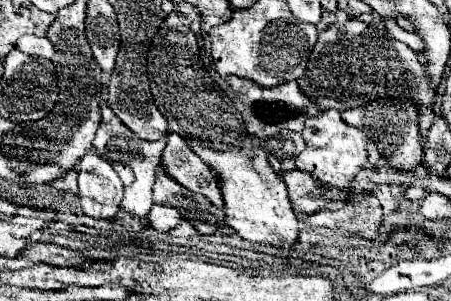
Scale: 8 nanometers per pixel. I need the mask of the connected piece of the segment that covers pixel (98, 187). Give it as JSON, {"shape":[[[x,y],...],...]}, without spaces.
{"shape":[[[94,153],[78,161],[78,197],[82,213],[110,219],[120,207],[124,185],[112,165]]]}

